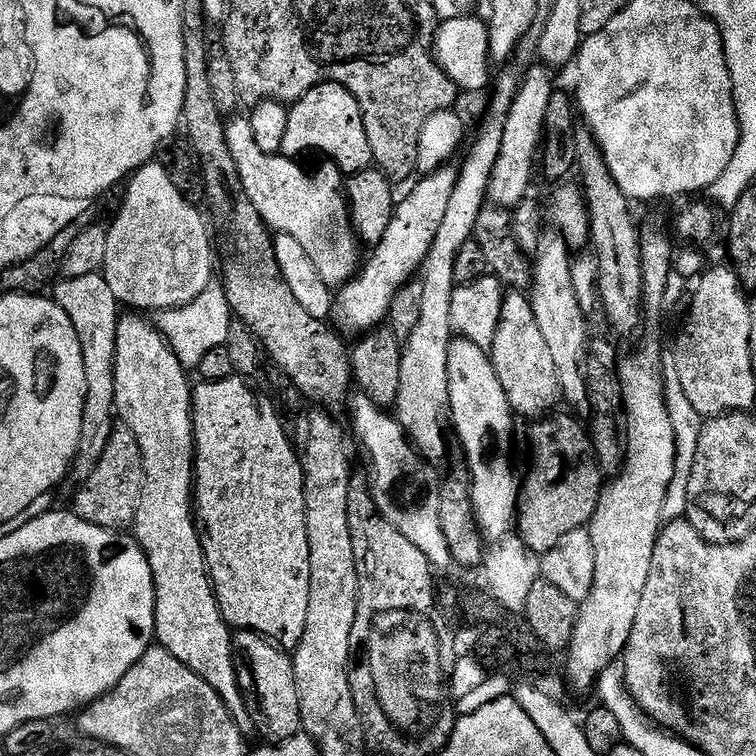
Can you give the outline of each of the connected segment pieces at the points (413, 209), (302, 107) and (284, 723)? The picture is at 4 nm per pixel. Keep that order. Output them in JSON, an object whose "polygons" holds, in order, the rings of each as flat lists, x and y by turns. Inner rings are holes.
{"polygons":[[[441,166,435,172,419,177,421,180,413,186,412,193,401,204,399,201,395,205,390,226,386,226,386,234,371,249,372,257,369,260,367,257,363,267,341,284,333,295,330,320,341,333,360,334,383,321,389,315,392,299,401,284,428,257,438,226,442,226,442,218,446,214,446,202,450,202,450,194,454,194,457,169,450,167,452,166],[377,319,382,320,376,321]],[[321,82,291,105,280,152,296,158,301,155,299,152,304,152,307,148,325,152,328,155,325,157,331,163,348,174,359,172,373,163,372,151,366,138,366,126,362,122,362,110,350,90,340,84]],[[240,630,232,637,232,659,236,661,236,677,244,705,252,719,252,727,268,742,289,740,301,731,298,686,294,678,292,656,285,649,264,639,256,632]]]}

